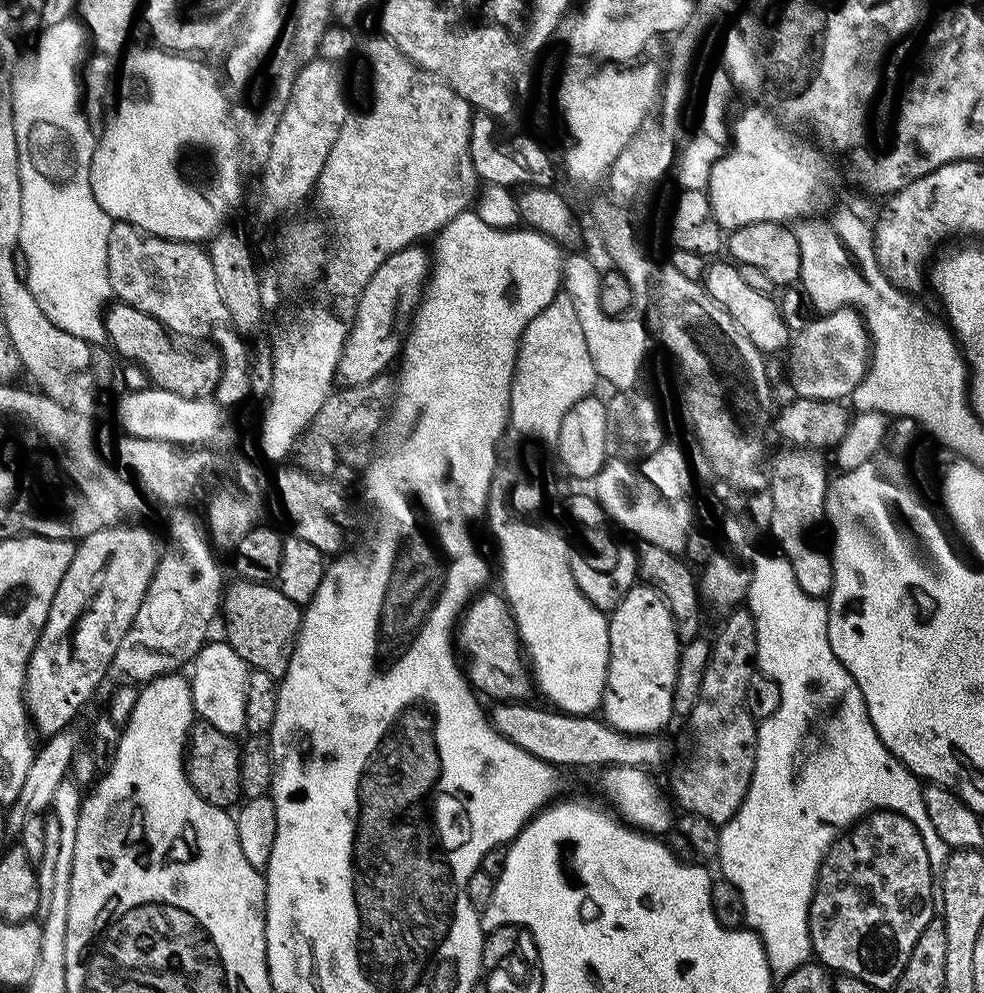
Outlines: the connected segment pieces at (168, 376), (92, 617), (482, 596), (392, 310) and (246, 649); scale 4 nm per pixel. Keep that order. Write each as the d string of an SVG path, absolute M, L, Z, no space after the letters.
M123 302L114 304L107 309L105 331L107 339L109 341L112 339L111 347L117 353L120 351L126 359L141 364L152 375L151 383L157 388L165 388L174 394L194 398L215 397L216 387L219 386L224 374L224 358L219 348L200 346L197 347L200 348L197 352L176 348L177 341L173 339L164 324L158 322L158 318Z
M136 526L103 528L84 537L72 549L70 564L58 582L40 636L28 658L28 668L24 671L24 706L31 727L37 733L40 731L41 737L57 736L69 727L68 723L79 714L80 707L103 680L104 671L109 671L134 614L138 614L138 606L160 560L162 544L156 541L150 529L132 527Z
M481 591L468 601L463 612L458 617L458 623L454 629L454 651L466 673L468 683L477 693L489 696L492 702L524 702L529 699L528 684L530 688L530 676L526 669L526 660L518 647L516 625L512 622L511 613L507 610L507 604L499 591Z
M413 246L404 248L398 254L394 254L378 266L374 278L366 282L356 304L356 317L350 320L348 337L344 343L344 355L340 358L338 376L345 385L365 384L376 376L383 376L389 371L388 367L392 363L397 363L402 349L406 343L406 333L411 329L413 320L416 319L416 309L420 307L420 302L424 298L424 293L430 279L430 252L424 246Z
M239 578L233 581L233 584L231 581L222 592L222 620L224 616L225 632L223 635L226 637L226 642L236 651L238 658L247 662L249 669L263 670L265 674L270 674L279 682L284 679L286 670L290 666L296 636L300 632L301 605L290 602L290 598L286 598L271 583L259 584Z

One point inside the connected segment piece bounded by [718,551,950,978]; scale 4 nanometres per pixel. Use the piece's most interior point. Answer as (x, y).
(819, 768)

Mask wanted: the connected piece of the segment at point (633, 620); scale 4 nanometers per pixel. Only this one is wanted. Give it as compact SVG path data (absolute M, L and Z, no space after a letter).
M637 583L616 603L608 616L608 673L599 707L604 723L627 736L651 736L659 733L659 728L666 727L668 719L674 716L672 682L681 647L664 600L648 585Z

